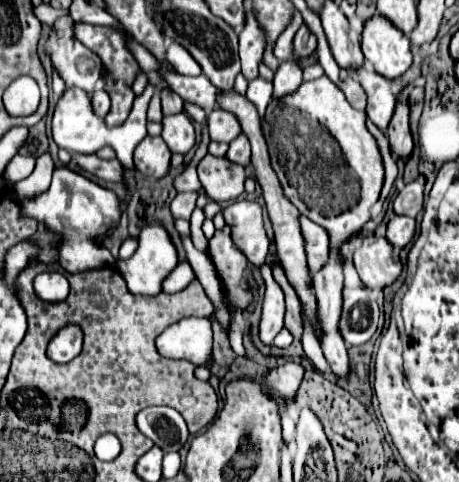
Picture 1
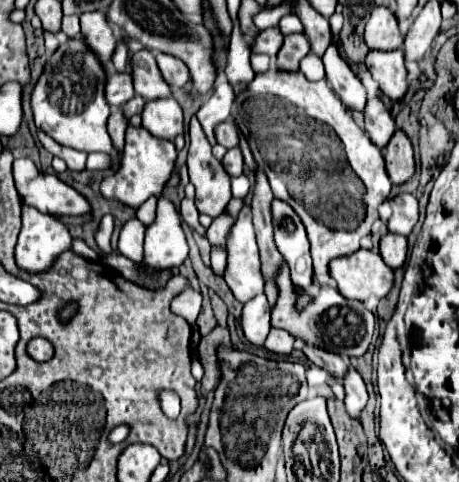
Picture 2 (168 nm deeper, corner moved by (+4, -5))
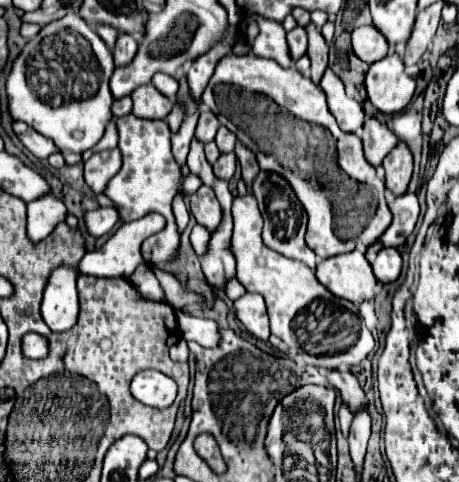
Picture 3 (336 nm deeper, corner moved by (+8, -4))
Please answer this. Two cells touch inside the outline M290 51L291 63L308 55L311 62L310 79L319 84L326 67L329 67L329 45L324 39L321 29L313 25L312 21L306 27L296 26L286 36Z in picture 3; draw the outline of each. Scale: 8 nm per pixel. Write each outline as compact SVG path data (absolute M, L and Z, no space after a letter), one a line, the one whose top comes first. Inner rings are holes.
M312 21L305 27L307 33L306 55L311 62L310 79L319 84L326 67L329 67L329 45L324 39L321 29L313 25Z
M296 26L296 28L287 33L286 39L290 51L291 63L296 63L299 58L306 55L307 33L305 27Z

